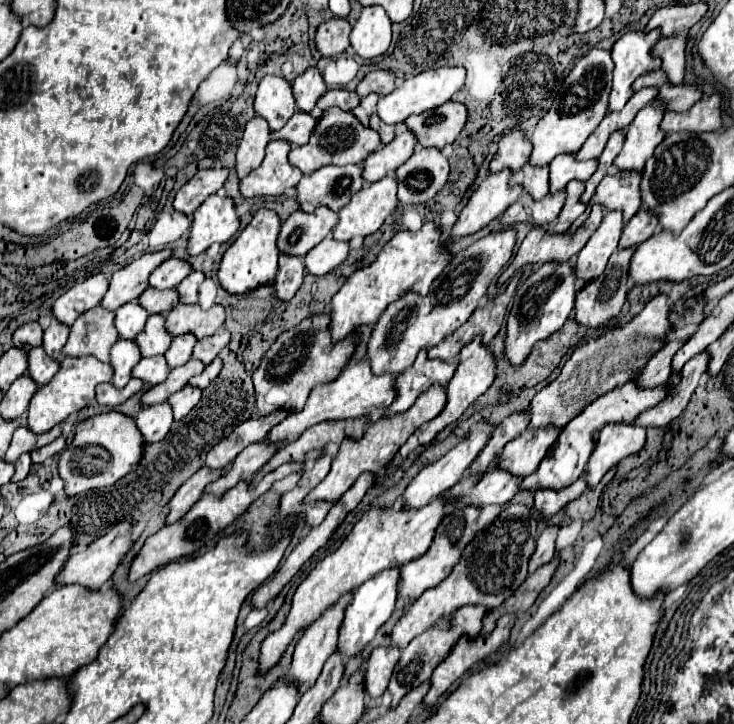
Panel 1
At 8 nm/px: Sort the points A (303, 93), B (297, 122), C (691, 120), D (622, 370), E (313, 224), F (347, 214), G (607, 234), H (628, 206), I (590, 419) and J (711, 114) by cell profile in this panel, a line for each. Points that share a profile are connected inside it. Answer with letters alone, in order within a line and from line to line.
A
B
C J
D
E
F
G
H
I

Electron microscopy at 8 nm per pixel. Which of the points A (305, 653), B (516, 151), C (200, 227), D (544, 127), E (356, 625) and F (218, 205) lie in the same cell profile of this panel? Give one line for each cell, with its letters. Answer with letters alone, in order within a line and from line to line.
A
B
C F
D
E

